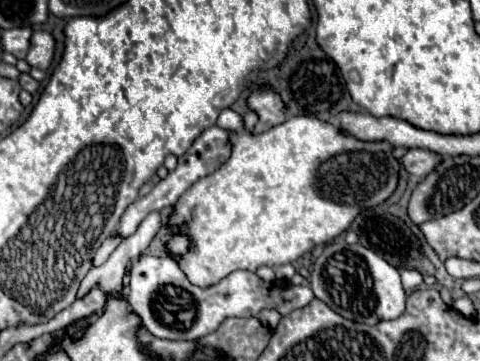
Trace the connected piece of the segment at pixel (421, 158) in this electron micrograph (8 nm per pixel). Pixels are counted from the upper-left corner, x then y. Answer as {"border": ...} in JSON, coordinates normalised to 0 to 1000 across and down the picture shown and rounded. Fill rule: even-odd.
{"border":[[[852,413],[835,435],[835,457],[844,463],[844,474],[865,490],[885,490],[890,479],[898,479],[898,468],[906,468],[910,452],[915,452],[915,435],[885,413]]]}

